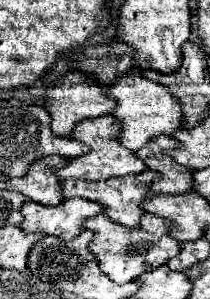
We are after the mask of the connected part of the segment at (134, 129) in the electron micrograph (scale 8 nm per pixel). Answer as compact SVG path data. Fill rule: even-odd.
M125 73L115 83L107 87L107 95L115 99L115 109L111 115L121 123L119 141L131 149L137 151L139 147L147 145L147 141L155 135L173 135L177 129L181 129L181 105L179 101L169 93L167 87L151 83L149 79L143 79L139 73Z

